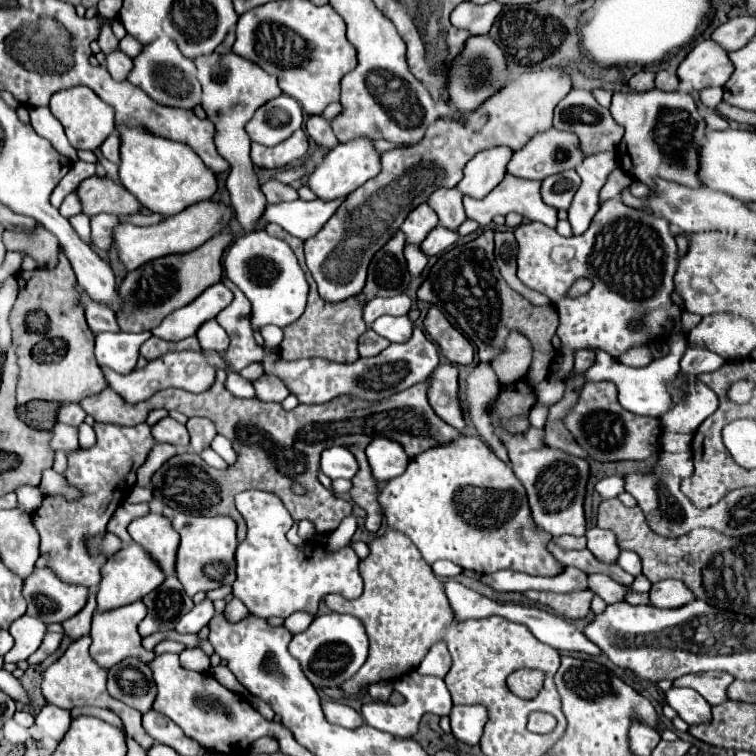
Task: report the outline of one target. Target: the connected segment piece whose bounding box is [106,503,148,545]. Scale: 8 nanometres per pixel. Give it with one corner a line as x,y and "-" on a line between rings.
124,503
124,505
120,505
120,507
114,511
114,515
112,515
112,519
110,519
110,523
108,523
106,529
108,529
108,533
114,533
116,537
120,537
120,539
128,545
128,543
132,543
130,535
126,533
128,523
130,523
132,519
136,519
136,517
146,515
146,513
148,513
148,503
138,503
138,505

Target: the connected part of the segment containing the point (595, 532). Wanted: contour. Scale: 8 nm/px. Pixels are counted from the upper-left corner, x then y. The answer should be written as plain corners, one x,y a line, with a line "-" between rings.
592,527
586,531
586,539
588,539
588,549
590,553
604,565
612,565
616,563
618,555
620,555
620,549
616,545
616,539
614,539
614,533
606,531
606,529
598,529
598,527

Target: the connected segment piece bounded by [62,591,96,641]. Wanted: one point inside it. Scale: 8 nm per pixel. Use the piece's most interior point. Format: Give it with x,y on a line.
75,628

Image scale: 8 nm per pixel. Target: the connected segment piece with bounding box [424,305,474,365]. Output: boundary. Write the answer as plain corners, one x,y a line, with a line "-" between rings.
432,305
428,309
428,315
424,319
424,329
428,331
428,335
440,345
442,355
456,363
456,365
468,365
472,363
474,357
474,349
468,343
468,339
446,319
446,315
442,313
440,307

